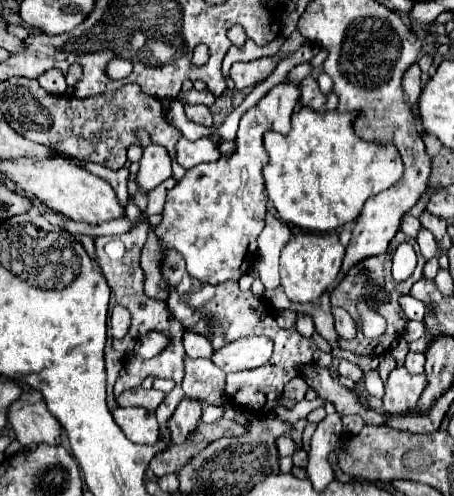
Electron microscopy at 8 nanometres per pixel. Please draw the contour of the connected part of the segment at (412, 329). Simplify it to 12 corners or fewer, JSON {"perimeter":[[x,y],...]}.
{"perimeter":[[410,321],[403,334],[408,342],[424,333],[422,321]]}

